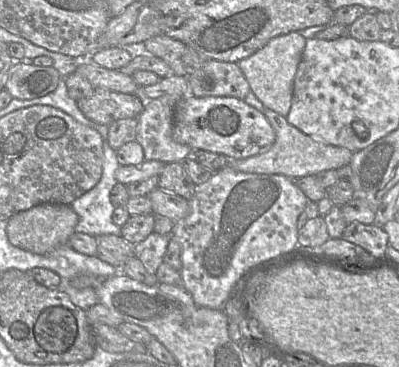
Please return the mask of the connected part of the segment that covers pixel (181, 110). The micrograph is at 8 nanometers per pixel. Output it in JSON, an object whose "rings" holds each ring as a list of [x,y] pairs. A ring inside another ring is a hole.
{"rings":[[[235,97],[180,98],[174,111],[173,138],[193,150],[206,150],[231,159],[243,159],[267,151],[275,141],[275,131],[265,115]]]}

